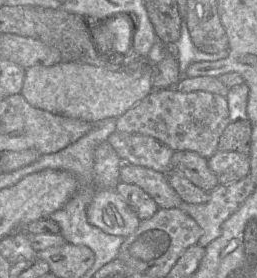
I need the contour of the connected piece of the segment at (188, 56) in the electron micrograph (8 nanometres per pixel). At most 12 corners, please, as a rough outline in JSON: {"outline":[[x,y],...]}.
{"outline":[[181,20],[180,38],[173,54],[180,80],[190,64],[227,58],[228,50],[203,53],[191,40],[186,20]]}

